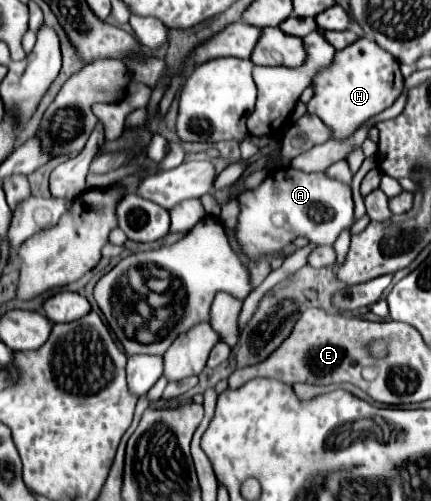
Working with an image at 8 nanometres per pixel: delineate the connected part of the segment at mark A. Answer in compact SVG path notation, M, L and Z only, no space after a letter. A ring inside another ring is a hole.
M292 167L276 169L268 173L260 187L242 191L238 199L240 217L236 237L250 257L276 253L296 237L306 237L314 245L332 247L338 235L354 223L354 201L350 187L328 179L324 173L300 173Z

